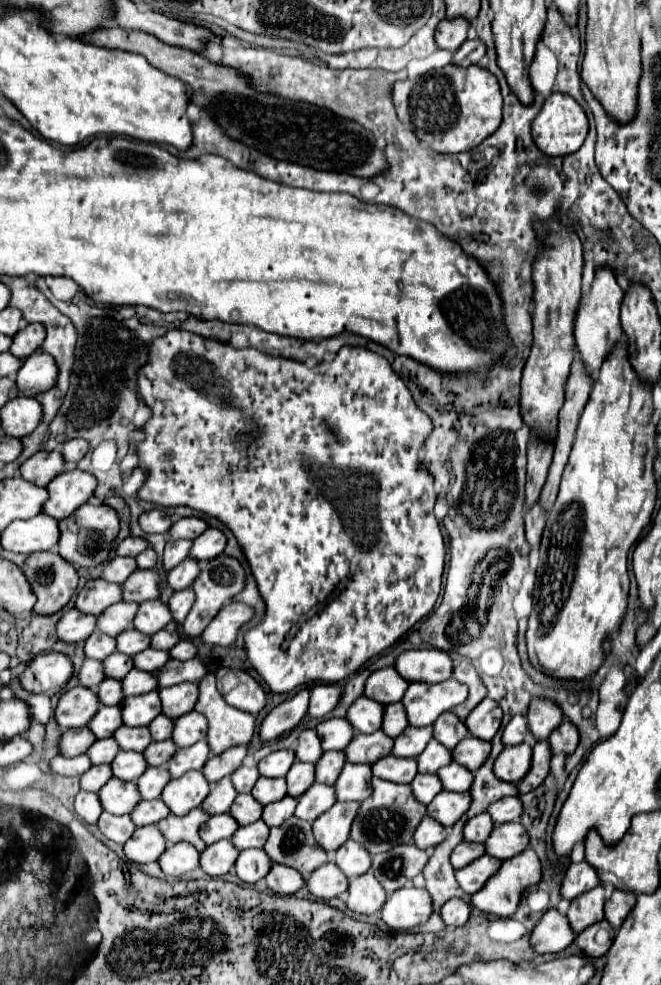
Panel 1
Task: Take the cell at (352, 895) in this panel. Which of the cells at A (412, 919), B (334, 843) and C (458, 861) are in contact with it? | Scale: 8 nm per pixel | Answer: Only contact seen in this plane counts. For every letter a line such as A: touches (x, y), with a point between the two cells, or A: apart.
A: touches (384, 901)
B: apart
C: apart

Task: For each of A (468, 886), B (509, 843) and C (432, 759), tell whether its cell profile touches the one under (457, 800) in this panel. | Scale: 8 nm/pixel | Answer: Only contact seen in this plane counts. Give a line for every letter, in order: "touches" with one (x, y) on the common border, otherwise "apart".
A: apart
B: apart
C: apart

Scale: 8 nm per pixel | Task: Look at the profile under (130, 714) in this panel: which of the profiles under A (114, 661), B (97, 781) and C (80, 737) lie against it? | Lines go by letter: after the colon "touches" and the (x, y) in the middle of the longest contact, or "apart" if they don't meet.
A: apart
B: apart
C: apart

